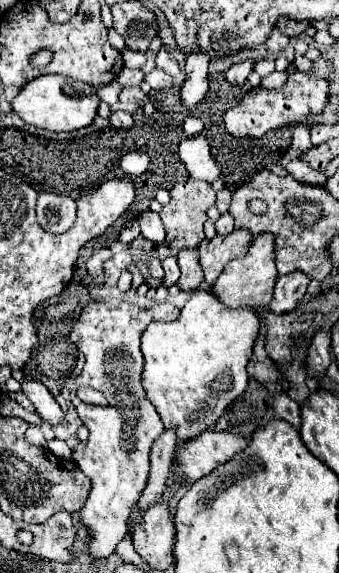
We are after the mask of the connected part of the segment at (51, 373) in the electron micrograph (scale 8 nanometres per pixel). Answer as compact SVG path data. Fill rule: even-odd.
M79 309L73 311L73 315L65 317L65 321L57 321L57 323L53 323L53 321L51 321L51 323L49 323L49 321L45 323L43 317L39 317L39 319L37 319L37 329L39 329L37 335L39 335L39 341L37 341L37 345L33 347L31 361L23 367L27 379L41 381L41 383L51 391L53 397L57 397L57 395L61 393L67 377L73 373L75 363L77 363L79 351L77 351L77 347L69 341L69 329L73 327L73 317L77 317L77 313L79 313Z

